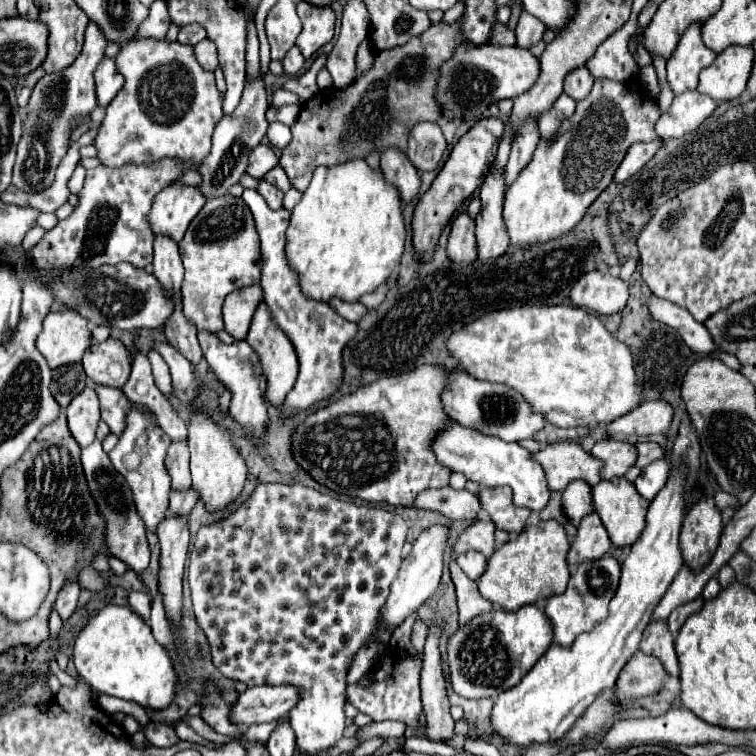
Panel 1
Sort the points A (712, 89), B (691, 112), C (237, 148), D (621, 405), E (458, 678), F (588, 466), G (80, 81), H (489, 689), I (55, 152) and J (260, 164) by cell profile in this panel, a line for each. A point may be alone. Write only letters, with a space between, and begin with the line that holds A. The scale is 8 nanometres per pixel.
A
B
C
D
E H
F
G I
J

